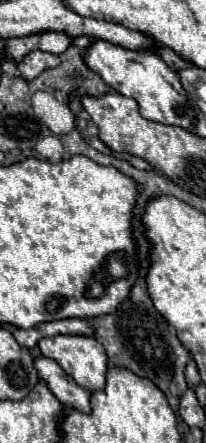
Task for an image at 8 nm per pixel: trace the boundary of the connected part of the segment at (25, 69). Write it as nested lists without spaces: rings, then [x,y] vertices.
[[[33,50],[33,52],[29,52],[23,60],[17,62],[17,68],[19,68],[19,72],[21,72],[21,76],[23,76],[25,80],[33,80],[33,78],[39,76],[43,70],[55,68],[57,64],[59,64],[59,56],[57,56],[57,54]]]

